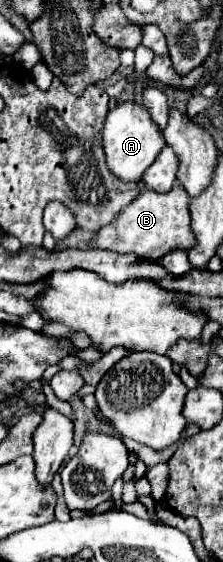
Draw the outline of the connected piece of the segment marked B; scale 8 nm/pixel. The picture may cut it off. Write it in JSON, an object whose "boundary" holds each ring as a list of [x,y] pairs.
{"boundary":[[[182,185],[172,187],[168,193],[156,193],[152,189],[144,189],[138,197],[126,205],[120,215],[116,215],[114,223],[108,223],[90,239],[96,249],[110,249],[116,253],[134,253],[140,259],[158,261],[162,255],[174,249],[188,249],[194,245],[194,235],[190,229],[190,213],[188,213],[188,197]]]}

